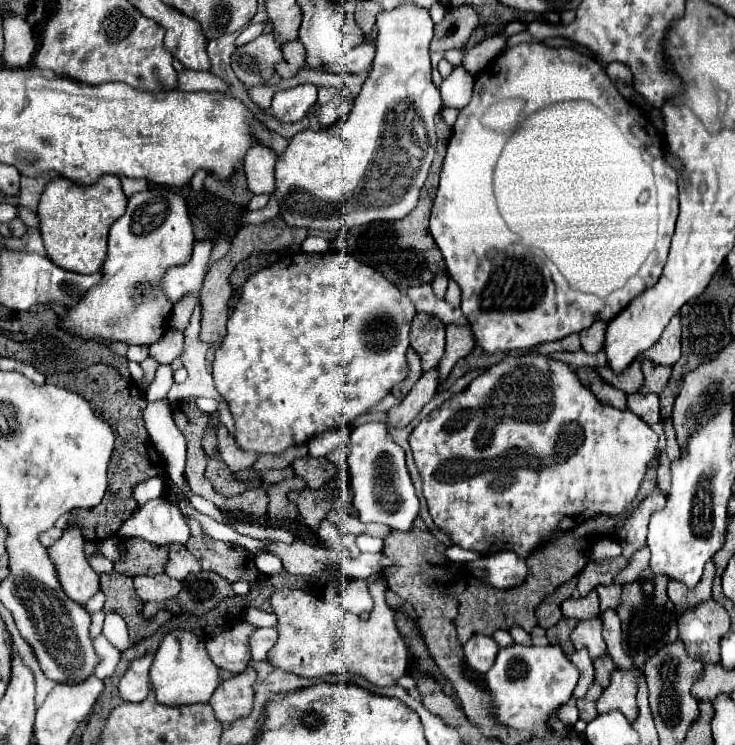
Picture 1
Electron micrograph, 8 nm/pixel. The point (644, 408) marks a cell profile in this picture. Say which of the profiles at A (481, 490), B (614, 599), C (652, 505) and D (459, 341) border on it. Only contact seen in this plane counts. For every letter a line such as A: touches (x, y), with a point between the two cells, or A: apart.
A: touches (639, 417)
B: apart
C: apart
D: apart

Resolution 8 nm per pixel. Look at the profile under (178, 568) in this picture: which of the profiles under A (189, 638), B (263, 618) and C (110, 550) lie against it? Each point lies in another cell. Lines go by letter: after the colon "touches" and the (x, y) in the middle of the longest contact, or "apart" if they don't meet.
A: apart
B: apart
C: apart

